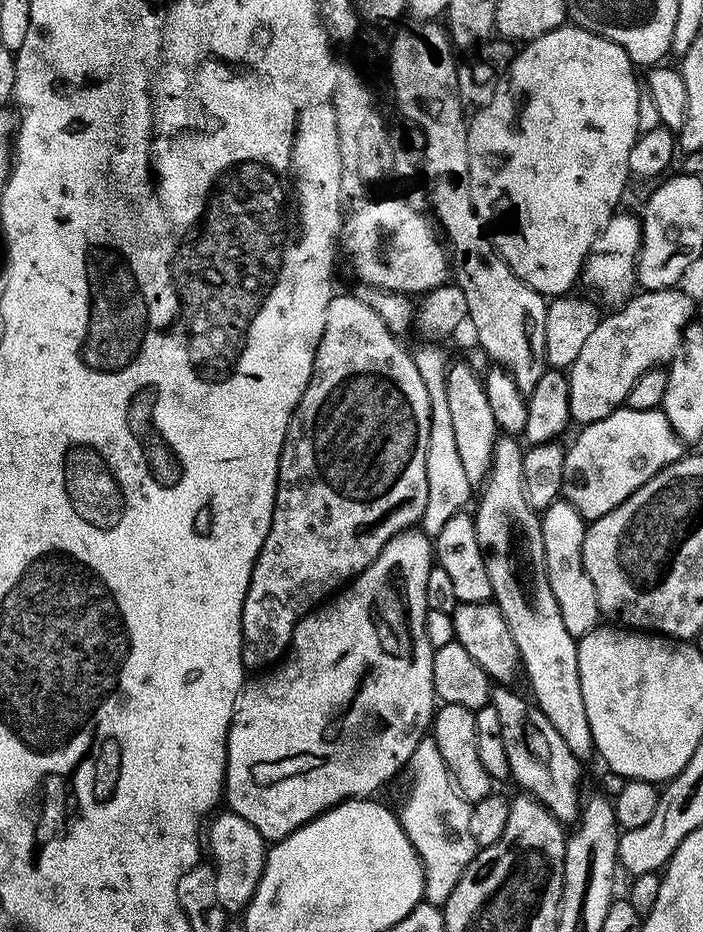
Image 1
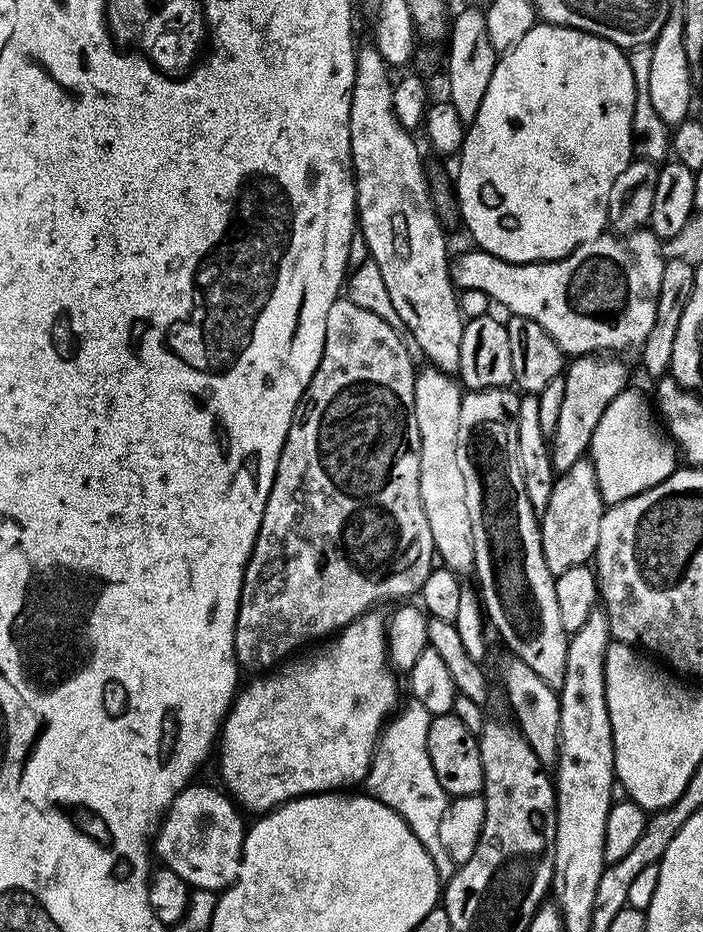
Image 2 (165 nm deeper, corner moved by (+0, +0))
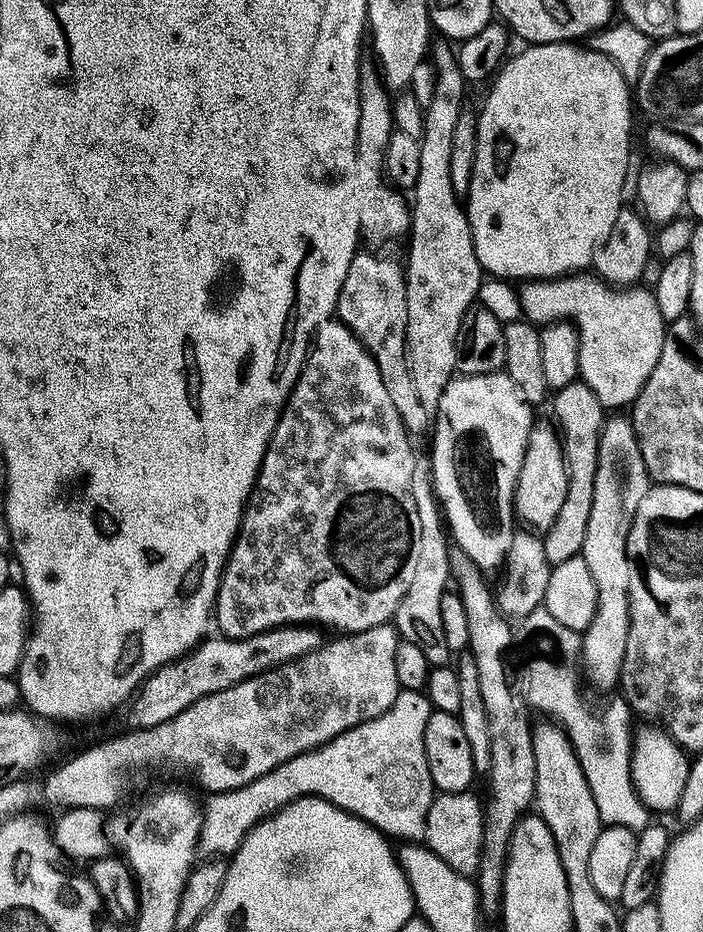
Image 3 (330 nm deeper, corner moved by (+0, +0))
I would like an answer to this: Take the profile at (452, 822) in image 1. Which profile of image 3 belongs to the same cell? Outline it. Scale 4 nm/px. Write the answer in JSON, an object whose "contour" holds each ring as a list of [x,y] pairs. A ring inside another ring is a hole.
{"contour":[[[401,688],[394,706],[378,714],[378,718],[363,720],[330,743],[274,766],[270,774],[254,778],[254,782],[238,786],[238,790],[211,793],[202,804],[197,853],[204,858],[231,857],[255,824],[303,796],[321,796],[343,812],[374,825],[389,838],[423,841],[426,814],[434,795],[424,745],[426,722],[430,722],[432,711],[423,691]]]}

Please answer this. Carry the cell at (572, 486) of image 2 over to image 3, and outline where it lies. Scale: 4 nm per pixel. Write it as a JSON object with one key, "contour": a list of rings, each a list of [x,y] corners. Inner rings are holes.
{"contour":[[[579,378],[573,380],[565,388],[555,389],[553,396],[550,400],[553,416],[551,419],[558,425],[560,442],[564,446],[568,485],[566,498],[562,502],[562,510],[558,510],[558,518],[554,518],[554,522],[542,536],[546,558],[551,565],[566,562],[566,558],[574,558],[584,551],[586,522],[590,522],[590,506],[594,503],[594,474],[598,470],[598,442],[606,419],[604,405],[598,402],[594,390],[590,390],[590,386],[586,386]]]}

